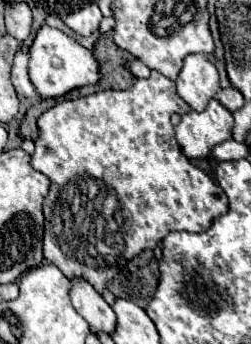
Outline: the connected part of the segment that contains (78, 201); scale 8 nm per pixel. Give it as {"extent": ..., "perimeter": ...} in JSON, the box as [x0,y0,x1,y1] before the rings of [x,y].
{"extent":[31,71,227,293],"perimeter":[[[151,71],[149,79],[137,79],[135,85],[131,89],[125,91],[99,91],[87,97],[79,97],[79,99],[67,99],[57,103],[55,107],[51,107],[49,111],[45,111],[37,125],[39,125],[39,139],[35,141],[35,153],[31,157],[31,165],[45,173],[51,179],[51,187],[49,193],[43,201],[43,213],[45,213],[45,239],[43,239],[43,255],[47,261],[51,261],[53,265],[57,265],[69,279],[85,279],[87,283],[93,285],[93,289],[97,293],[103,293],[107,289],[107,283],[119,275],[119,271],[125,267],[127,261],[131,261],[131,257],[137,257],[143,249],[153,249],[159,245],[159,241],[163,241],[171,231],[193,231],[193,233],[201,233],[207,227],[211,227],[211,223],[227,213],[227,195],[221,187],[217,187],[217,183],[211,181],[209,175],[205,175],[201,169],[197,169],[195,165],[189,163],[189,159],[181,153],[181,147],[177,145],[175,139],[175,129],[171,125],[171,113],[187,113],[191,107],[177,95],[175,91],[175,81],[167,79],[165,75]]]}

